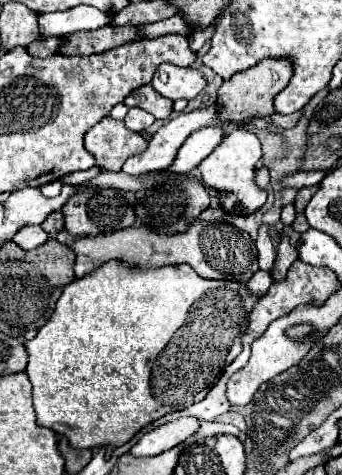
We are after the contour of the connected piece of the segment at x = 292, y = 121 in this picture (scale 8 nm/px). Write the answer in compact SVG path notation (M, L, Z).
M302 109L296 111L296 113L290 113L290 115L280 115L280 113L272 113L272 115L270 115L272 123L278 125L278 127L282 127L282 129L294 127L294 125L300 121L300 117L302 117Z

